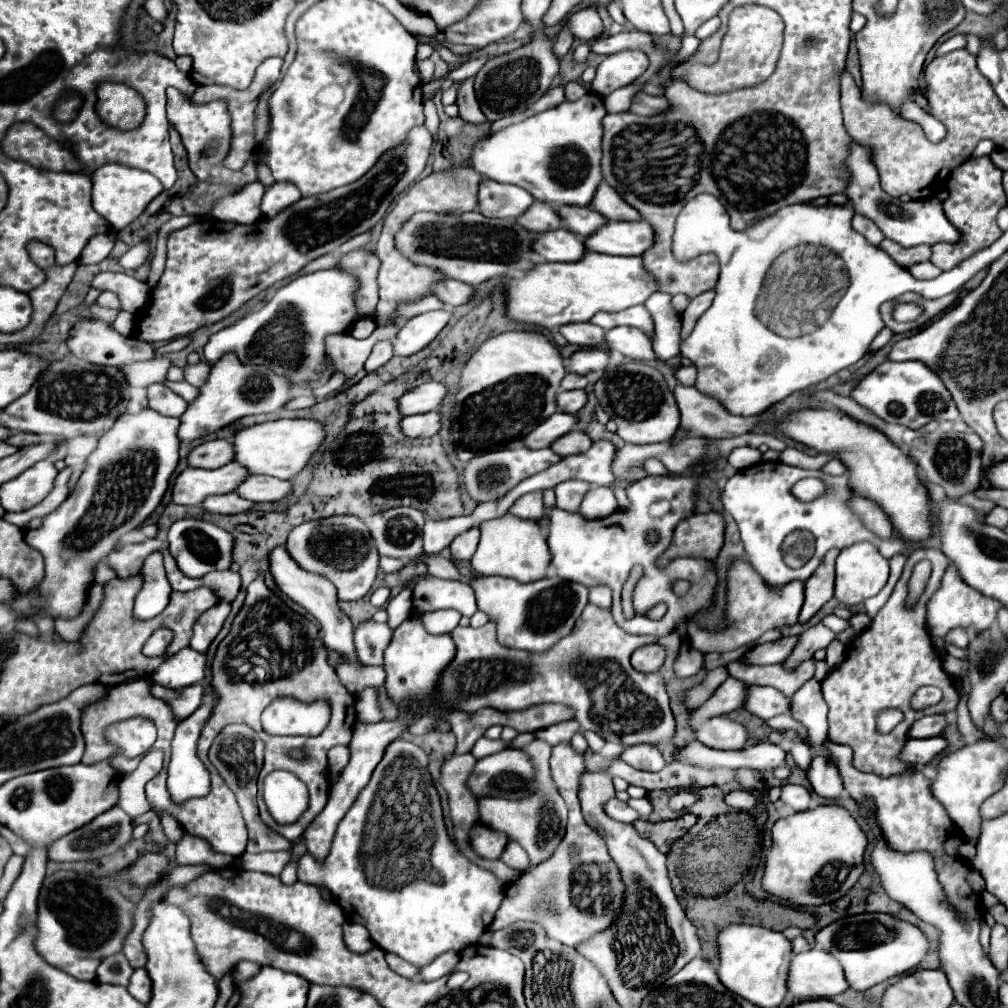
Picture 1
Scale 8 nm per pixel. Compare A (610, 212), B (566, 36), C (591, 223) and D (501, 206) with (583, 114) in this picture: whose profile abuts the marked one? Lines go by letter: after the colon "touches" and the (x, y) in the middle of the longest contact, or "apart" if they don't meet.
A: touches (594, 193)
B: apart
C: touches (573, 205)
D: touches (511, 183)

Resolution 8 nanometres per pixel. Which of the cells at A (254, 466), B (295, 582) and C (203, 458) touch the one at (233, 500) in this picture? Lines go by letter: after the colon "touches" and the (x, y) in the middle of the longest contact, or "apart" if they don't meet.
A: apart
B: apart
C: apart

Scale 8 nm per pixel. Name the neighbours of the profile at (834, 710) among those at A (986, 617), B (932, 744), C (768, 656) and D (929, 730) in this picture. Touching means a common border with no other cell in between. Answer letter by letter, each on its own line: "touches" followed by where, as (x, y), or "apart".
A: touches (929, 599)
B: touches (899, 752)
C: apart
D: touches (922, 717)

